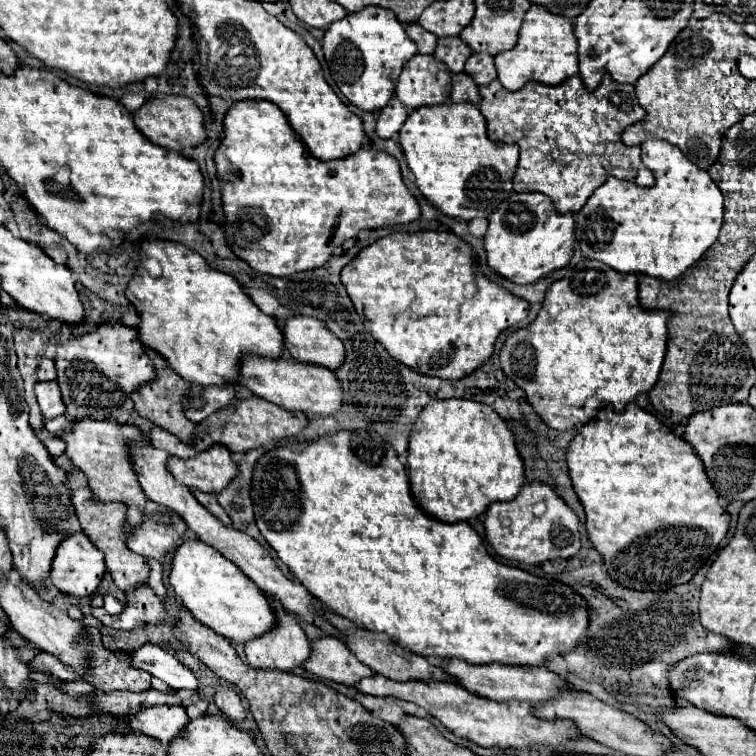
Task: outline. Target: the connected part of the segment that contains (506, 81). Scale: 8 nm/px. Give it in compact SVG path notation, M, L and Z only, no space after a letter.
M532 5L530 11L524 15L518 43L512 51L502 51L494 57L498 69L498 81L508 91L522 89L528 81L538 81L544 85L558 85L564 83L568 77L578 73L578 43L574 37L574 29L570 19L562 15L552 15L542 11L542 7Z

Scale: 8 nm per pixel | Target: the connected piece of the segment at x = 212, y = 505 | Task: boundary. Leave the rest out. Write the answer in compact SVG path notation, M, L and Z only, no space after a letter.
M190 489L192 491L192 495L196 497L196 501L200 503L200 505L204 505L214 517L218 517L224 525L232 525L230 521L228 521L228 515L226 515L226 511L220 507L220 503L216 501L216 497L214 497L214 493L202 493L202 491L196 491L196 489Z

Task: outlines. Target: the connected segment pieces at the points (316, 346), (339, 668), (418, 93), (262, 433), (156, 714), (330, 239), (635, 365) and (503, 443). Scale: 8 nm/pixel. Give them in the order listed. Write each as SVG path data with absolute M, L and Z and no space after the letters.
M292 315L284 321L282 335L284 349L298 361L328 369L336 369L344 361L344 345L318 319Z
M324 635L310 643L310 657L302 665L306 671L330 679L336 683L344 683L348 687L356 685L360 679L374 675L370 667L364 667L340 639Z
M414 55L402 69L396 97L410 109L448 103L452 73L434 55Z
M250 397L250 399L236 399L232 405L212 413L208 419L196 425L196 431L216 431L216 443L224 445L232 453L244 453L258 445L278 443L284 437L294 437L306 427L308 419L302 411L288 411L280 405L272 405L266 399Z
M182 705L146 707L126 717L126 725L132 731L154 737L164 745L168 745L176 735L180 735L184 723L188 723L188 715Z
M244 99L226 111L224 137L214 161L226 217L224 235L228 247L252 269L274 277L288 277L324 265L332 255L340 253L342 243L360 229L404 225L420 217L420 207L408 193L400 177L398 161L392 155L376 149L360 149L338 161L314 159L288 125L284 113L264 99Z
M582 259L548 287L536 321L506 337L500 351L500 367L524 391L526 401L548 427L566 431L588 423L590 415L584 411L584 403L590 397L594 397L600 407L612 405L614 411L620 413L638 393L654 387L666 355L668 313L644 311L638 303L636 281L634 273L618 273L600 261Z
M444 399L428 403L410 431L408 479L418 507L444 523L480 517L490 503L508 501L524 483L524 463L504 419L484 403Z

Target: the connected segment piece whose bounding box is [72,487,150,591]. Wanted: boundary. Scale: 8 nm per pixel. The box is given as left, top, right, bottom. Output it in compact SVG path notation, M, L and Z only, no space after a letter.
M86 487L72 491L72 505L74 505L74 511L78 515L82 531L88 535L92 545L104 553L106 569L110 571L112 581L116 583L116 587L126 591L126 589L134 589L138 585L146 585L150 569L144 563L144 557L136 555L134 551L130 551L126 547L126 539L128 539L130 533L122 535L122 527L124 527L124 521L126 521L126 505L124 503L96 501L96 499L92 499L92 493Z

